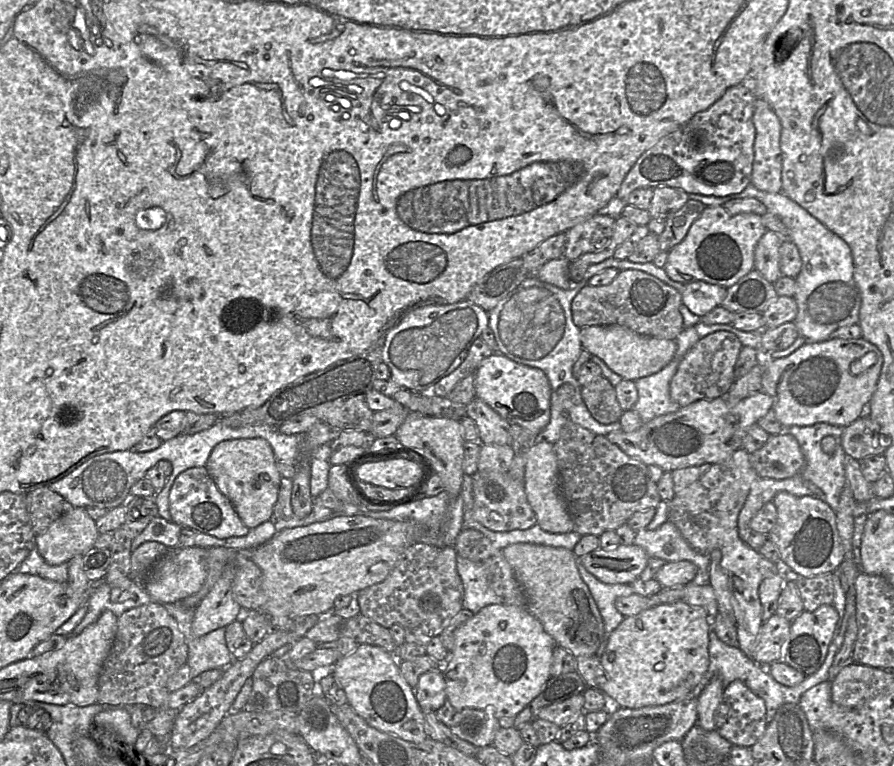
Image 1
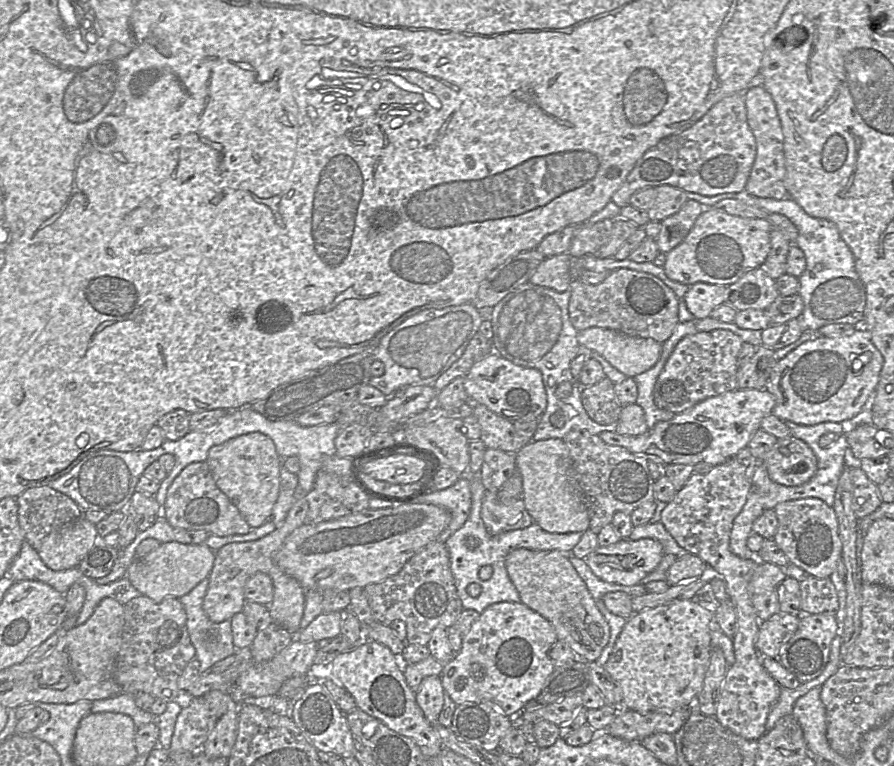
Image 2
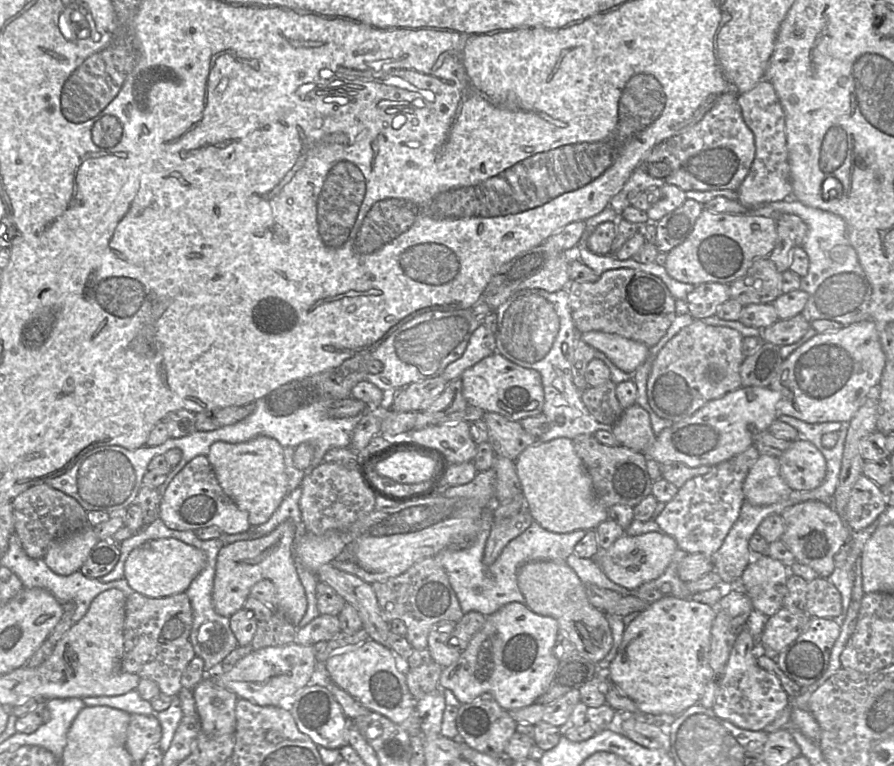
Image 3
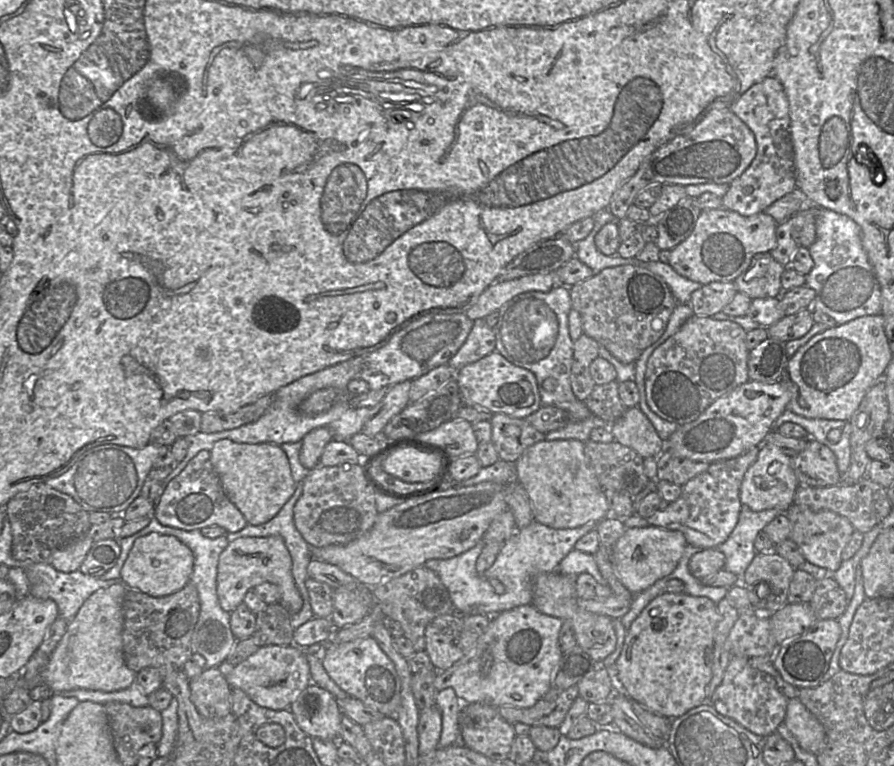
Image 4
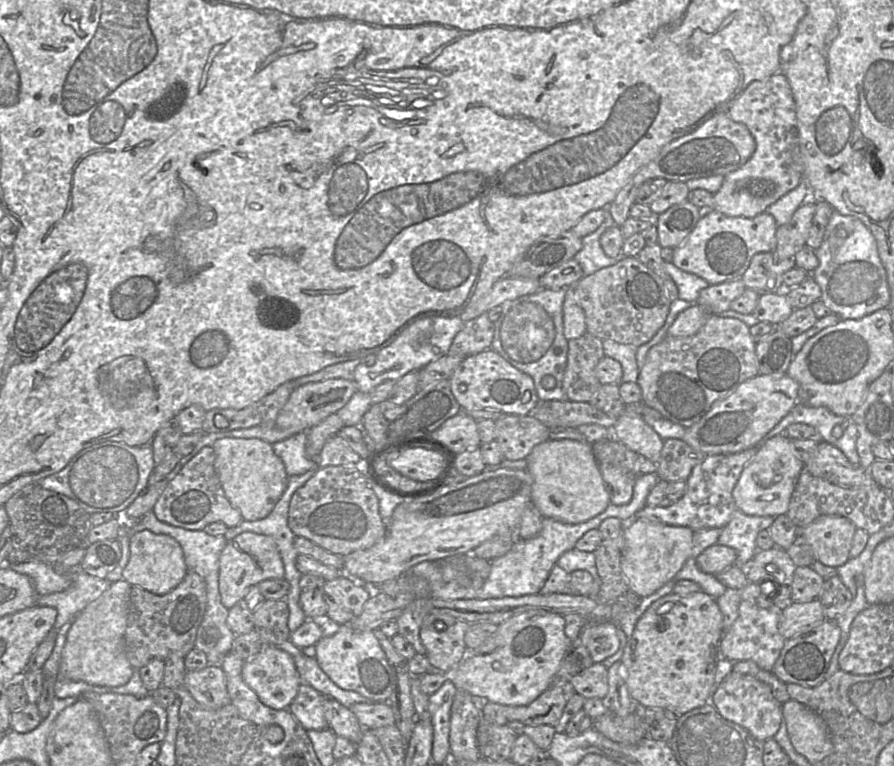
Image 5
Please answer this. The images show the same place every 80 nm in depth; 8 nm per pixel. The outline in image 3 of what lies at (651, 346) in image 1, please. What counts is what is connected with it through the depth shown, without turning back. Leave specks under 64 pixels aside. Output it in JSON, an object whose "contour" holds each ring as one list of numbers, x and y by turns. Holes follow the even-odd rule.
{"contour":[[589,331,580,338,598,351,603,352,619,369,634,374,649,356,649,347,642,342,617,334]]}

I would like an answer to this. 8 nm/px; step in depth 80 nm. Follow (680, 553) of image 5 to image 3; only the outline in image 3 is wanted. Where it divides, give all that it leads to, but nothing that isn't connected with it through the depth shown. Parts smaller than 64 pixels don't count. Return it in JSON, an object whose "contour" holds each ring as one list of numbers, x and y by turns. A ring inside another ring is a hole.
{"contour":[[648,532,638,536,624,534,608,549,600,549,592,559,612,582,633,590,661,576,677,549,675,539,664,532]]}

